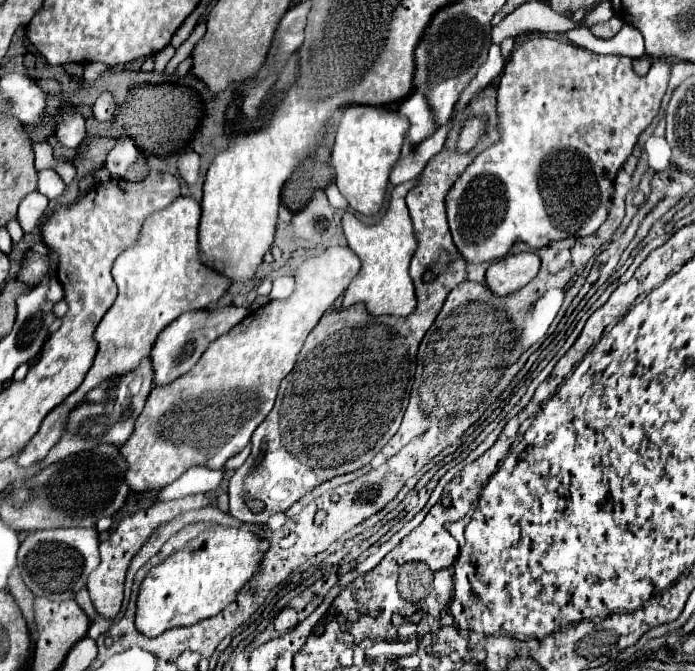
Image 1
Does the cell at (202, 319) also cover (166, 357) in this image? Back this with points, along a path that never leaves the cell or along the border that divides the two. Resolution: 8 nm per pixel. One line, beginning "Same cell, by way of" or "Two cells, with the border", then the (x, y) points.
Same cell, by way of (181, 334)

